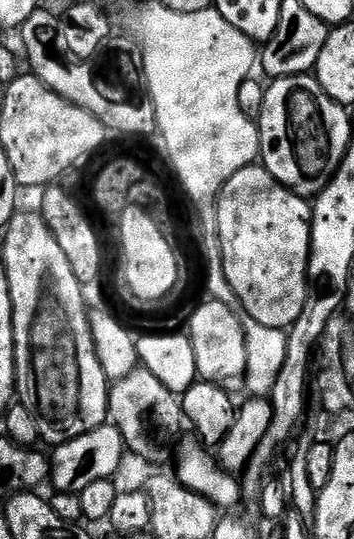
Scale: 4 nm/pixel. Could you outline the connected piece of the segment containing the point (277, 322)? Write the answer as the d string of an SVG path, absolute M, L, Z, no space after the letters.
M258 163L232 175L218 198L224 275L236 291L241 312L264 327L289 330L304 311L311 208L305 196L285 189Z

